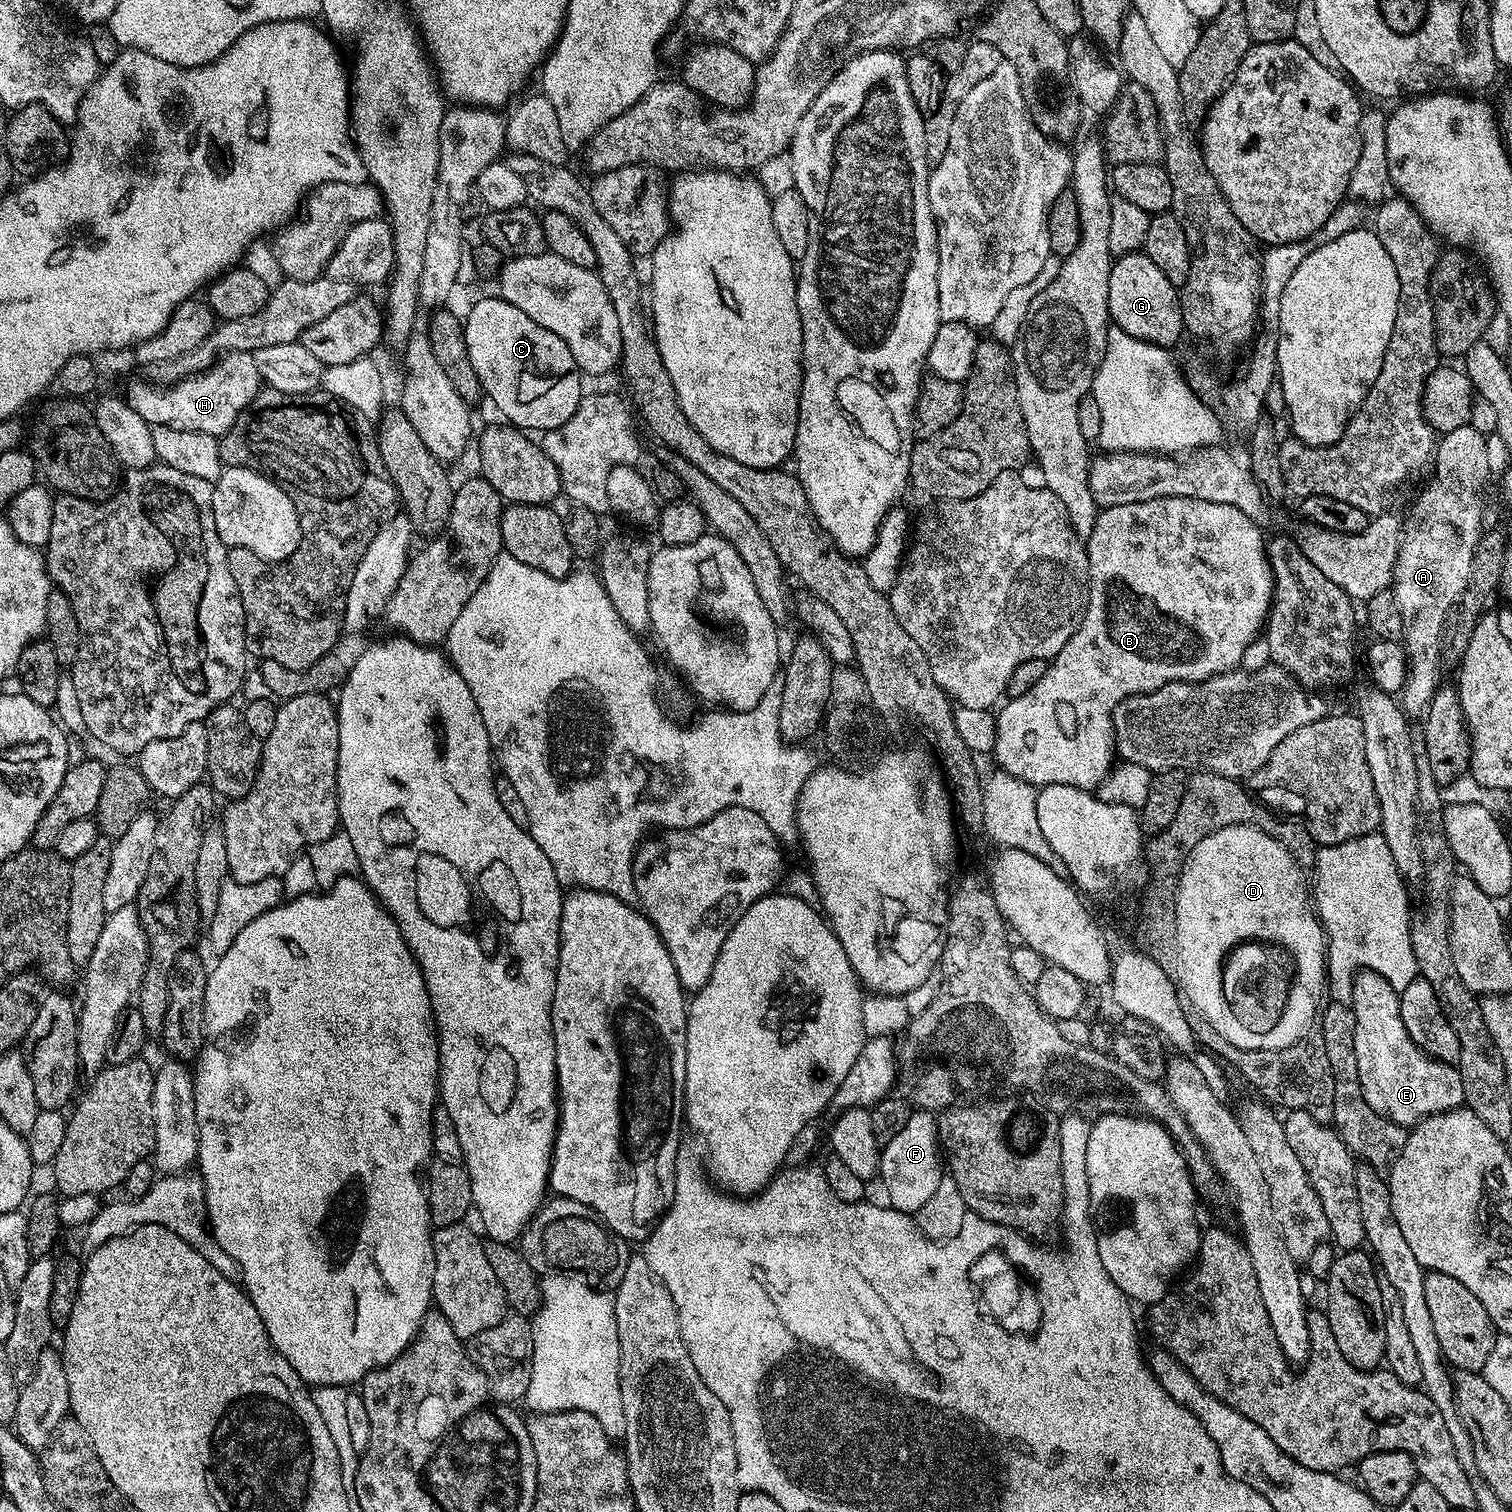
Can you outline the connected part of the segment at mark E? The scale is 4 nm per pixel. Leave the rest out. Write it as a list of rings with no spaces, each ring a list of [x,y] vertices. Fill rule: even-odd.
[[[1361,971],[1352,981],[1350,1007],[1356,1019],[1356,1025],[1354,1026],[1354,1058],[1358,1058],[1358,1082],[1362,1086],[1362,1094],[1366,1098],[1370,1110],[1374,1110],[1380,1116],[1385,1116],[1387,1120],[1393,1120],[1395,1124],[1415,1126],[1428,1116],[1433,1116],[1439,1112],[1449,1112],[1464,1104],[1464,1087],[1462,1086],[1462,1074],[1460,1073],[1459,1067],[1457,1067],[1456,1064],[1444,1064],[1441,1060],[1434,1060],[1432,1057],[1427,1056],[1425,1052],[1412,1041],[1410,1034],[1406,1034],[1406,1026],[1402,1026],[1402,1014],[1400,1013],[1400,993],[1397,989],[1390,986],[1390,982],[1386,982],[1377,972]]]

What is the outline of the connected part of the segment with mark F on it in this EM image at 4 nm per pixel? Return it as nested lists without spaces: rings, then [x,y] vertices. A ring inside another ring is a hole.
[[[927,1110],[913,1111],[901,1132],[882,1146],[878,1176],[884,1179],[884,1188],[888,1191],[887,1203],[899,1212],[914,1214],[928,1201],[930,1194],[934,1194],[938,1182],[945,1175],[937,1117]]]

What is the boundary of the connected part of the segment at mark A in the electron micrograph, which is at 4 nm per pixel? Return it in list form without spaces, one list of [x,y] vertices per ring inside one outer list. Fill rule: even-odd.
[[[1471,424],[1443,433],[1434,453],[1436,477],[1402,520],[1390,590],[1398,602],[1398,614],[1402,614],[1402,643],[1408,656],[1408,677],[1398,693],[1398,703],[1412,718],[1427,713],[1428,703],[1438,690],[1436,678],[1442,673],[1441,644],[1448,615],[1472,577],[1474,550],[1484,520],[1484,504],[1476,491],[1490,479],[1487,440],[1487,435],[1474,430]]]

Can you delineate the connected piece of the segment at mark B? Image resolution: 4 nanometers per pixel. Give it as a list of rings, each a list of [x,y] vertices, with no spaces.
[[[1160,497],[1154,498],[1152,501],[1138,501],[1130,502],[1129,505],[1118,505],[1113,508],[1105,508],[1096,517],[1094,524],[1094,530],[1086,537],[1086,547],[1088,549],[1088,602],[1084,610],[1084,617],[1080,619],[1080,625],[1075,634],[1070,638],[1070,642],[1066,642],[1066,646],[1062,646],[1062,650],[1058,650],[1058,654],[1052,657],[1046,674],[1039,679],[1035,686],[1026,690],[1021,696],[1013,696],[1008,700],[1009,704],[1005,703],[1003,707],[995,713],[996,717],[996,746],[994,749],[994,757],[1001,769],[1005,772],[1009,772],[1011,776],[1018,776],[1021,780],[1025,780],[1027,784],[1033,786],[1043,786],[1045,784],[1061,784],[1062,786],[1074,786],[1075,788],[1086,788],[1089,790],[1095,790],[1101,782],[1108,777],[1108,773],[1112,771],[1114,767],[1114,753],[1116,751],[1116,731],[1112,725],[1112,715],[1114,710],[1122,703],[1128,696],[1137,696],[1143,692],[1153,692],[1158,690],[1162,686],[1166,686],[1170,682],[1175,680],[1208,680],[1211,676],[1217,676],[1223,672],[1231,672],[1241,663],[1246,648],[1254,642],[1265,627],[1268,618],[1268,609],[1272,607],[1272,590],[1274,587],[1274,568],[1273,565],[1268,565],[1268,552],[1264,549],[1264,542],[1266,546],[1266,536],[1262,533],[1261,525],[1256,524],[1242,513],[1241,510],[1235,508],[1234,505],[1224,505],[1218,502],[1200,501],[1198,498],[1192,497]]]

